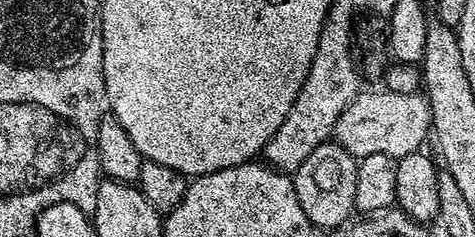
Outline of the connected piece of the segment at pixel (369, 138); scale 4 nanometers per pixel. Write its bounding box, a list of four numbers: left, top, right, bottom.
[333,91,432,158]

